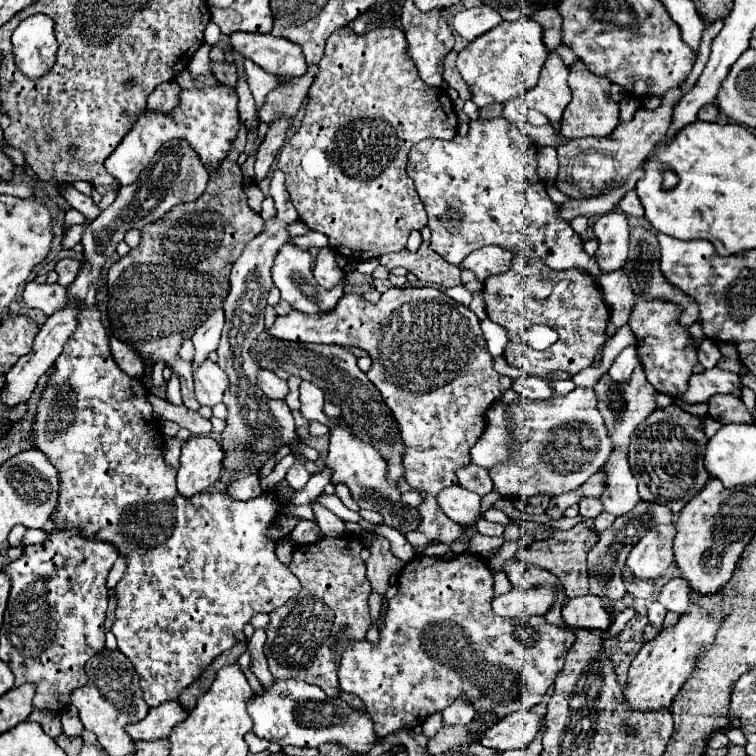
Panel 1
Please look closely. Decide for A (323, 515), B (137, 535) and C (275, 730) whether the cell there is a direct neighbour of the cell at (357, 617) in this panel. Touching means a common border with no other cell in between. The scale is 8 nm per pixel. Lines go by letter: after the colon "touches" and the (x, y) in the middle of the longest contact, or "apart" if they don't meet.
A: touches (333, 536)
B: touches (298, 593)
C: touches (310, 684)

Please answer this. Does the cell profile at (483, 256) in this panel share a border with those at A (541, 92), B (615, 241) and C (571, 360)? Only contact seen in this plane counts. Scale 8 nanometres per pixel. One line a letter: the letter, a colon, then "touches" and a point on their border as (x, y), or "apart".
A: apart
B: apart
C: touches (501, 272)

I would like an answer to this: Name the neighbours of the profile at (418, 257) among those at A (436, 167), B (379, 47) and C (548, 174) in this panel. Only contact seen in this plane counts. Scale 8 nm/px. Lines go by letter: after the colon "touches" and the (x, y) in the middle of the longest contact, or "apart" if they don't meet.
A: touches (441, 256)
B: touches (392, 252)
C: apart

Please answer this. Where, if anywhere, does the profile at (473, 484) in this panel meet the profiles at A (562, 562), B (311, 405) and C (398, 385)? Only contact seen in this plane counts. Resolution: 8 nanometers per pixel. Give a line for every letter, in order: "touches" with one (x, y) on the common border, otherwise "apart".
A: apart
B: apart
C: touches (458, 470)

